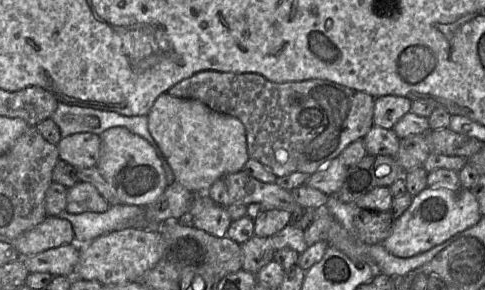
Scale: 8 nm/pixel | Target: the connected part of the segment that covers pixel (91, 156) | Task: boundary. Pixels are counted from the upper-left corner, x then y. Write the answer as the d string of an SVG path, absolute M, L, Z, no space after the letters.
M76 133L62 138L58 144L59 158L74 168L97 165L101 155L101 137L93 133Z

